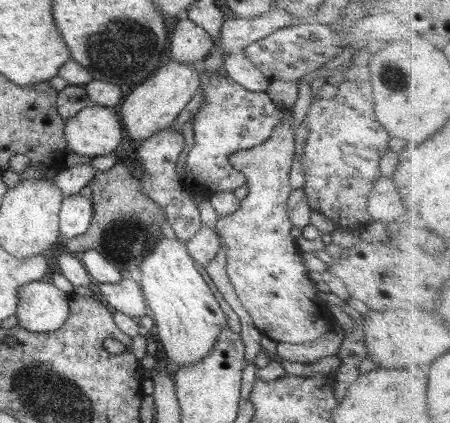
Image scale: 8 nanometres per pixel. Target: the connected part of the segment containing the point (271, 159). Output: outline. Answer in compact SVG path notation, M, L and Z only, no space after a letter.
M293 108L284 118L284 126L274 129L268 141L254 146L248 150L241 150L233 155L236 168L244 173L249 192L241 200L240 208L232 215L220 216L216 221L215 231L224 242L226 248L227 276L236 291L240 305L246 309L254 326L262 335L278 342L289 344L316 343L319 339L329 334L336 324L332 322L327 304L322 301L315 291L313 281L309 278L309 271L302 263L302 251L298 248L297 241L292 237L292 222L288 215L288 198L290 198L290 166L295 156Z

